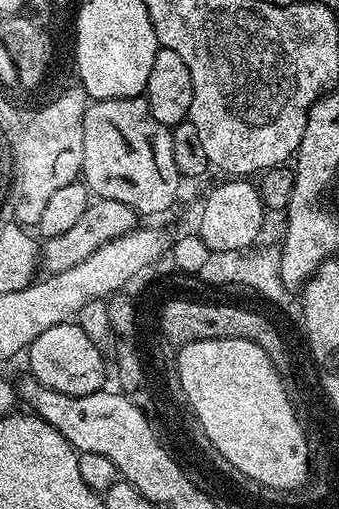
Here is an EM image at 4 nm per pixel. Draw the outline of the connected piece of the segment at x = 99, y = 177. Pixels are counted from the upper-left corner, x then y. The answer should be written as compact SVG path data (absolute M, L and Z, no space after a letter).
M143 96L123 97L109 101L92 101L84 113L82 127L82 170L83 184L101 201L126 203L137 214L167 214L178 201L176 192L180 189L182 178L178 167L174 167L172 135L169 126L158 123L150 115L150 107Z

